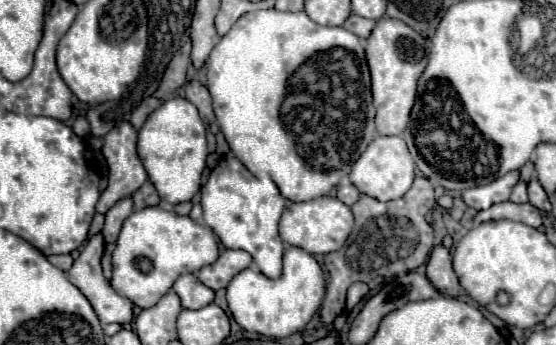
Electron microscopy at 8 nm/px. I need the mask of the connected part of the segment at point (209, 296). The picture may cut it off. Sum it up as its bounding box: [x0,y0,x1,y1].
[172,275,214,309]

